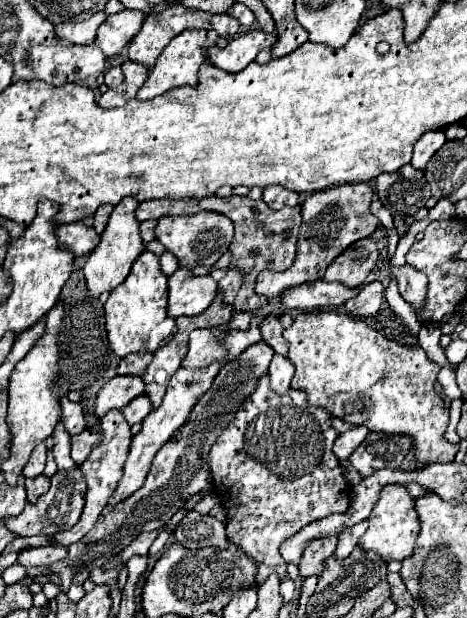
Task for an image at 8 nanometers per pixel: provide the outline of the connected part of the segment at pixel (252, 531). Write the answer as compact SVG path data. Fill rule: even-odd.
M267 372L259 378L259 384L255 386L255 392L251 392L249 400L243 402L243 408L239 408L239 412L235 414L235 420L231 420L231 424L219 434L219 438L215 440L215 444L211 446L211 452L209 452L209 468L211 468L211 476L213 476L213 492L217 494L217 498L221 500L221 504L225 506L227 510L227 538L231 538L239 548L243 548L243 552L251 558L257 560L257 586L263 584L269 574L277 572L277 576L283 580L287 578L287 562L283 560L283 556L279 554L279 546L283 540L287 540L289 536L297 534L303 526L315 522L315 520L321 520L325 516L331 516L331 514L337 514L337 512L347 512L349 508L349 484L343 476L343 470L341 470L341 464L337 460L337 456L333 454L333 442L337 440L339 432L331 426L331 416L323 410L323 408L317 408L317 406L311 406L307 402L307 396L303 390L295 390L295 388L289 388L283 396L279 396L277 392L271 390L269 386L269 376Z

